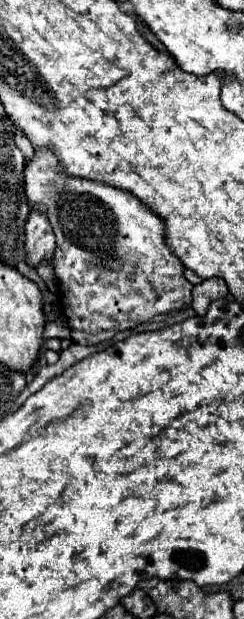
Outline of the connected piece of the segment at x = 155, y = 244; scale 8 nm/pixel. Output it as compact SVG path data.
M36 148L34 156L26 160L24 190L30 210L44 212L56 234L54 272L58 280L58 296L68 320L70 336L76 344L100 344L110 340L116 332L130 330L152 320L156 314L166 314L192 302L192 284L184 278L184 264L164 244L164 222L160 222L152 210L144 208L140 200L134 200L130 192L64 174L54 152L48 148Z

